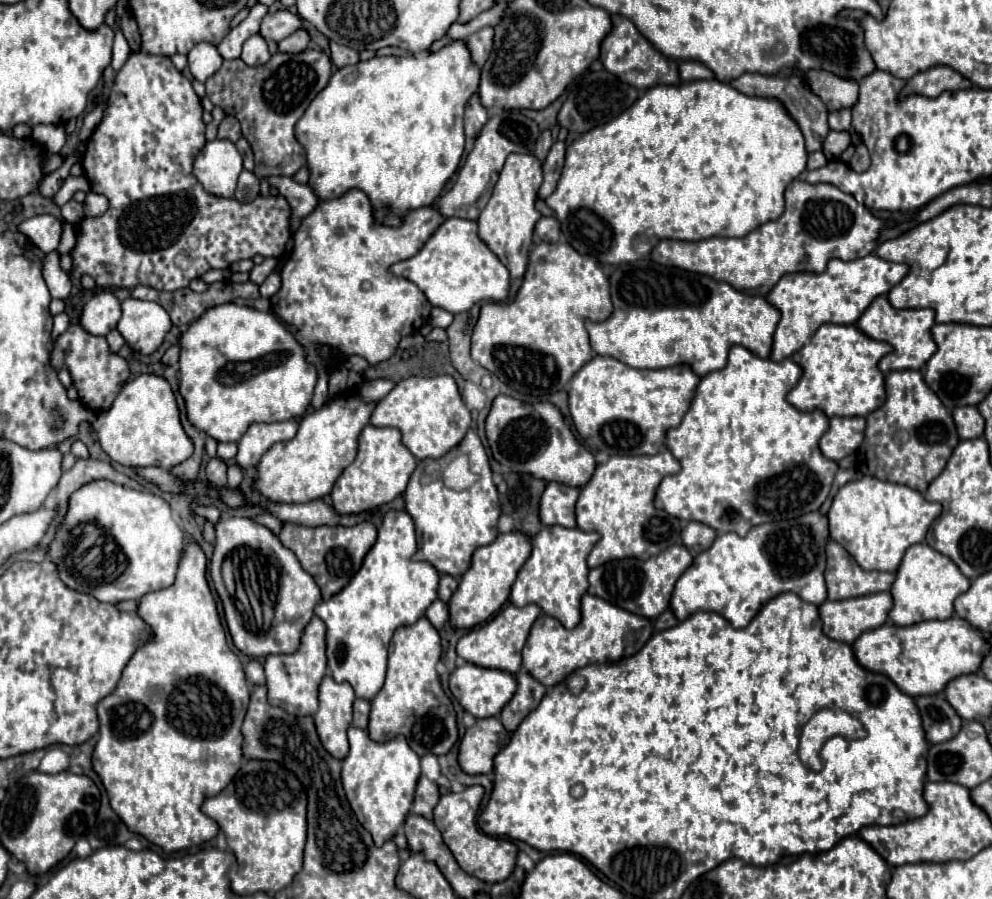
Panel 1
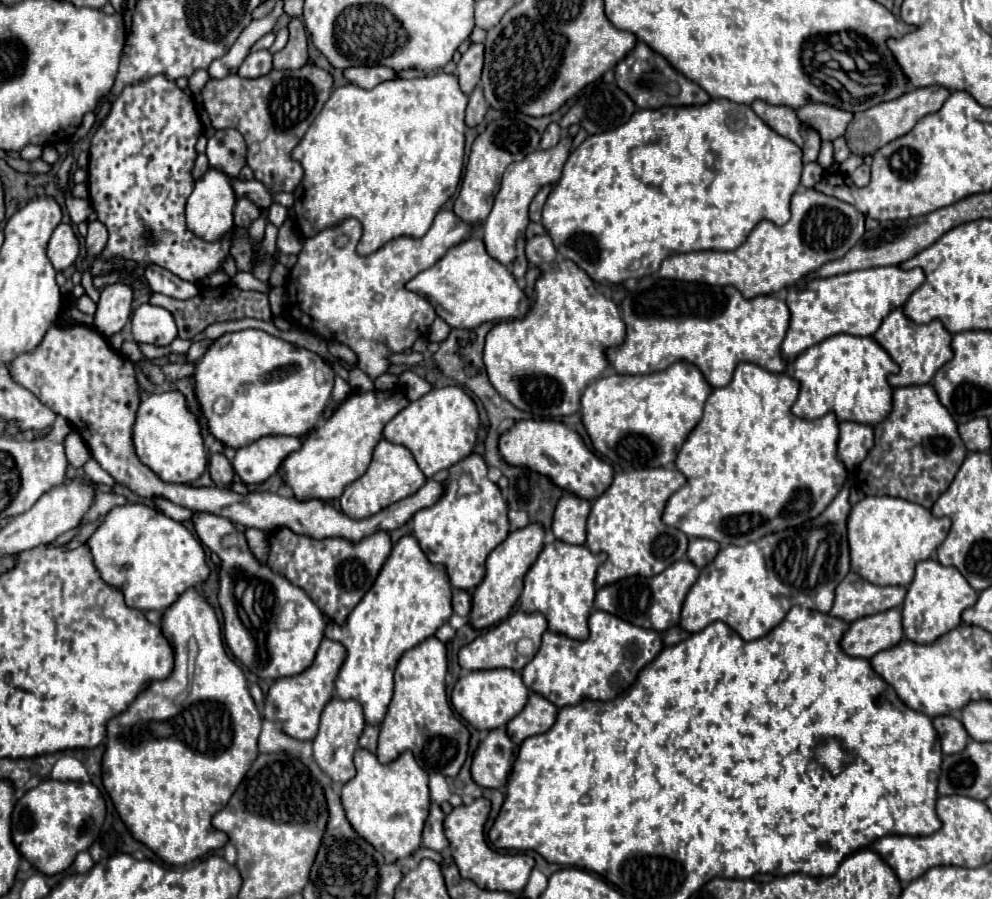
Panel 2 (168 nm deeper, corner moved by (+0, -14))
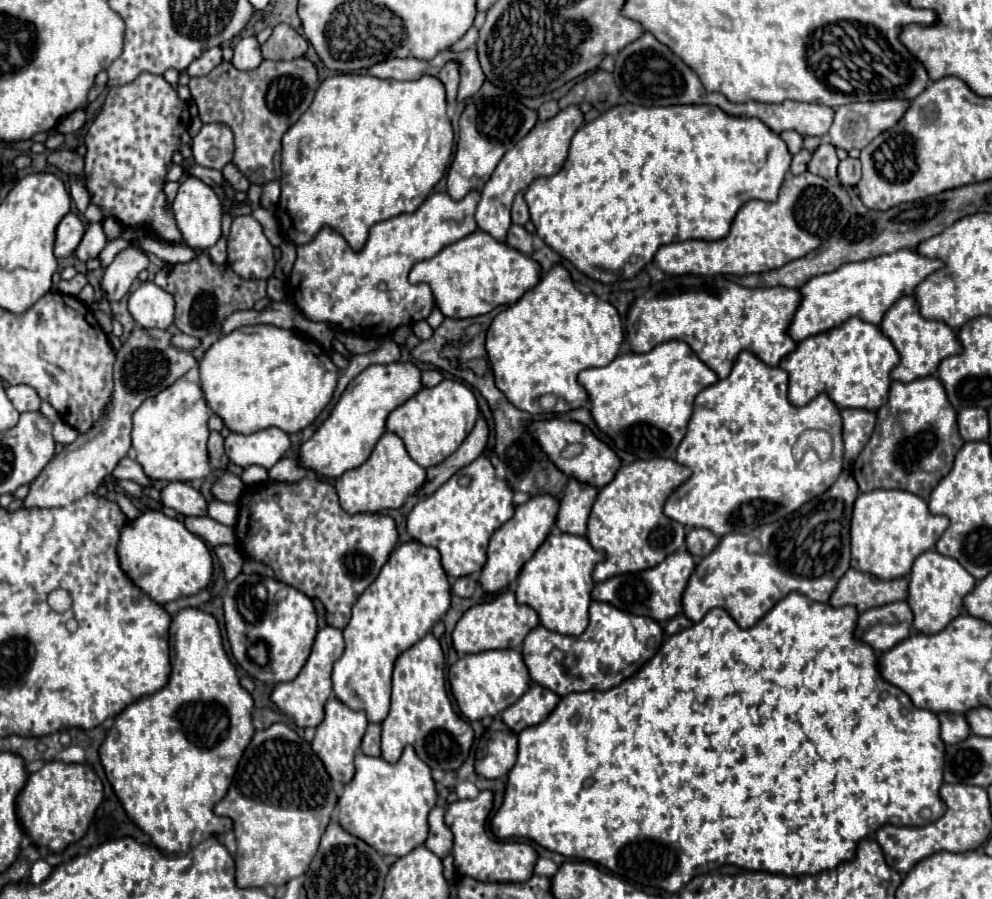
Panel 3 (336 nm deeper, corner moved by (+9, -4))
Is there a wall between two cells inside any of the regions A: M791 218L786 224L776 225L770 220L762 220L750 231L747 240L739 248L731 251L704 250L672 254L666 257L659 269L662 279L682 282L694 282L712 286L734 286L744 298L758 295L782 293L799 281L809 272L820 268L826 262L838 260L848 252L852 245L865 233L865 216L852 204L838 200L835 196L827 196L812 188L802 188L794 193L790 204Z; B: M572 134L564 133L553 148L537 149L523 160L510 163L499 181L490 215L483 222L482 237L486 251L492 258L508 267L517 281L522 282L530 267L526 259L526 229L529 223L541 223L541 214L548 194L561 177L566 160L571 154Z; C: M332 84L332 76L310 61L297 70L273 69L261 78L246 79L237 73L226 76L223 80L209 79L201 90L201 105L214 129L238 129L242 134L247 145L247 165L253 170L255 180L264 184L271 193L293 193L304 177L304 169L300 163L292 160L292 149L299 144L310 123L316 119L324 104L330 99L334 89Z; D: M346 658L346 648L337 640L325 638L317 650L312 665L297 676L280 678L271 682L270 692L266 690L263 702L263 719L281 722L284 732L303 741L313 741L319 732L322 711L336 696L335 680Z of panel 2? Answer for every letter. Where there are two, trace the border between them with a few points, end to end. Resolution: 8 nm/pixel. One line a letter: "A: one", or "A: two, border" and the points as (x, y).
A: one
B: two, border (552, 185), (544, 185), (533, 196), (528, 207), (529, 222)
C: one
D: one

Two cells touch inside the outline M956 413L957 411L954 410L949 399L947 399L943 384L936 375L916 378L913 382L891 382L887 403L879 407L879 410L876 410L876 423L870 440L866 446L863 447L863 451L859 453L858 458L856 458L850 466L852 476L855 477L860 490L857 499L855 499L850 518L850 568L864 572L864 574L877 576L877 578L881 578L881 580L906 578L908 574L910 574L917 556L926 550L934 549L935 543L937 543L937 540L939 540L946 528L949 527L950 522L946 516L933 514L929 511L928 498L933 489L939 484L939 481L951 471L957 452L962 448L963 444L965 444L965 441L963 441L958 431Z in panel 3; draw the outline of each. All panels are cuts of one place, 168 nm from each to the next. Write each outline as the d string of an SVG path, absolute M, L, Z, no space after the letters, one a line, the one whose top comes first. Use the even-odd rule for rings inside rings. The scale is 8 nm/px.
M936 375L916 378L913 382L892 381L887 403L876 410L876 423L870 440L850 466L860 492L875 489L907 490L928 501L939 481L951 471L957 452L965 444L958 431L956 413Z
M907 490L860 492L850 518L850 568L881 580L906 578L917 556L934 549L949 523L946 516L929 511L928 501Z

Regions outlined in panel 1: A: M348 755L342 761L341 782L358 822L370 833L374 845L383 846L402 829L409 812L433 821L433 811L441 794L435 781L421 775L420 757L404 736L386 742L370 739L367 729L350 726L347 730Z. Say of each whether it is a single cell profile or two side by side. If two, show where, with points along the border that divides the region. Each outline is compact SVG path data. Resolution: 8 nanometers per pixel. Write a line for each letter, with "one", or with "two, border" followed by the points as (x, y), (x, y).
A: two, border (421, 775), (415, 783), (411, 811)

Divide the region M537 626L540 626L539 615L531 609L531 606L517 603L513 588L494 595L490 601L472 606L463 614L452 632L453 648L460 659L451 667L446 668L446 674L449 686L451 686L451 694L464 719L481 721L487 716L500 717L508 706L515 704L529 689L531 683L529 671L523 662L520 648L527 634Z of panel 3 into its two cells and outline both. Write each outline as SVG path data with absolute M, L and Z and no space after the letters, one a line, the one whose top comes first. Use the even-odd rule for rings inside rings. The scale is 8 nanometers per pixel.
M508 588L490 601L469 608L453 629L452 644L459 656L489 650L520 651L527 634L537 626L540 626L539 615L531 606L517 603L513 588Z
M489 650L460 656L460 659L451 667L446 668L446 674L449 686L451 686L451 694L455 698L459 710L461 710L461 716L468 721L481 721L482 718L487 716L500 717L508 706L515 704L525 694L531 683L529 671L525 667L521 651L517 650Z

